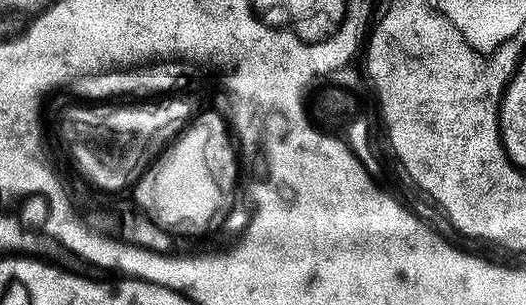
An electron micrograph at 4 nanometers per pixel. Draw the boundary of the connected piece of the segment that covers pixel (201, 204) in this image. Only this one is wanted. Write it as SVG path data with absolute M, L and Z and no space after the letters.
M212 115L199 118L194 127L188 129L183 142L179 142L175 150L167 150L167 154L163 154L163 162L159 162L159 166L143 178L143 186L139 186L139 202L143 202L143 206L147 206L163 226L175 226L175 230L203 230L215 225L211 216L215 214L219 196L203 158L209 128L221 128L219 119Z

